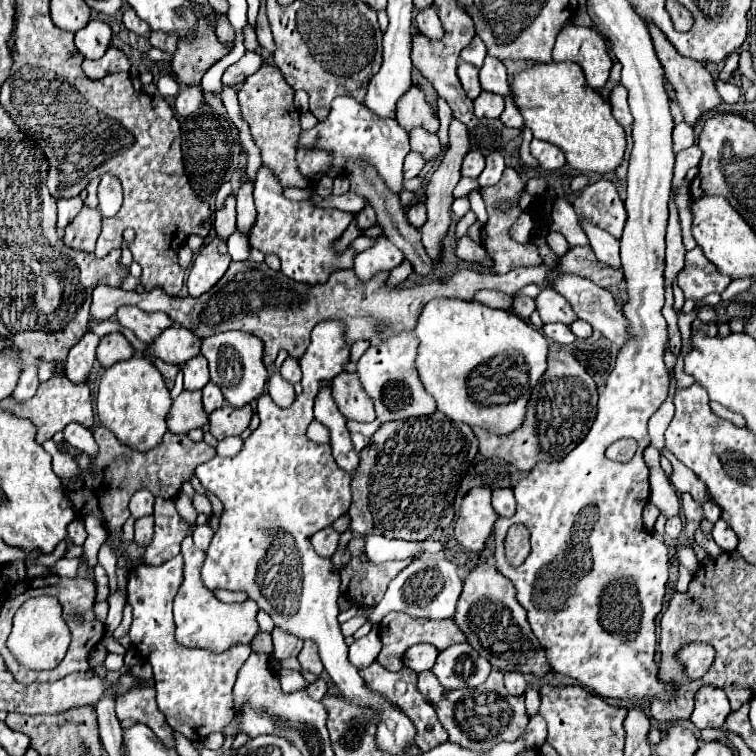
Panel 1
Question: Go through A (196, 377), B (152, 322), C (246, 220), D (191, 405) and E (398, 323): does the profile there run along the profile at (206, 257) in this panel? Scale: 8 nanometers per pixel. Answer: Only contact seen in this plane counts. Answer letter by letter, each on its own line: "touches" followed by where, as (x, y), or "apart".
A: apart
B: apart
C: apart
D: apart
E: touches (212, 286)

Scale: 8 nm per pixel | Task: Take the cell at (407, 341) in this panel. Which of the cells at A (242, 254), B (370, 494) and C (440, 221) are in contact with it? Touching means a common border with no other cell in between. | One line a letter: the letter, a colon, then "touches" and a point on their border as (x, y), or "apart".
A: apart
B: touches (409, 417)
C: apart

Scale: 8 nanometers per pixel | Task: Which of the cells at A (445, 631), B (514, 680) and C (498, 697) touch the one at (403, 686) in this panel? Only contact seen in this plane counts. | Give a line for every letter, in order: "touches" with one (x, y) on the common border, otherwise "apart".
A: touches (387, 669)
B: apart
C: touches (433, 708)

